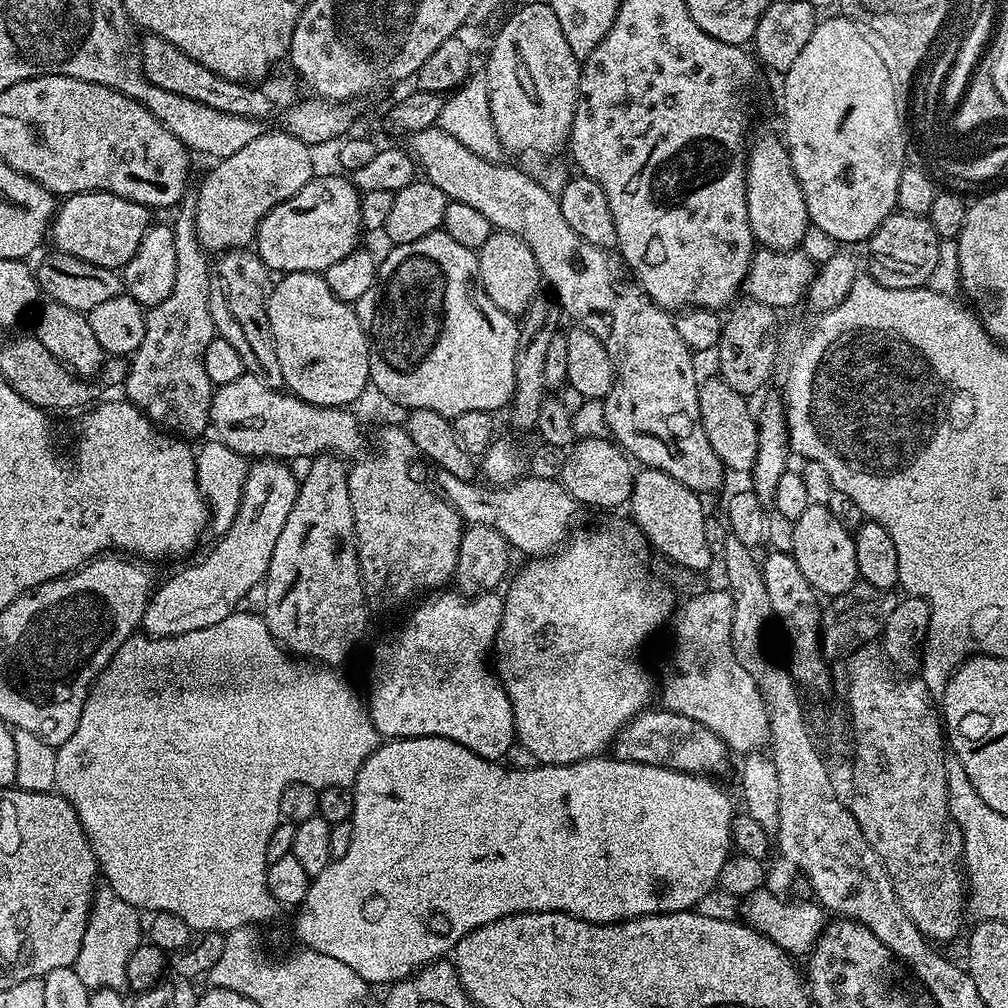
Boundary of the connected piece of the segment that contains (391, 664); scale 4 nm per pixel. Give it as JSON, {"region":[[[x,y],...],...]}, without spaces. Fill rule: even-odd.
{"region":[[[440,590],[421,599],[420,608],[405,618],[401,628],[394,629],[373,646],[368,696],[366,692],[368,717],[381,737],[437,736],[458,742],[482,758],[500,762],[516,740],[512,703],[489,664],[502,622],[504,601],[496,592],[467,596],[459,590],[448,591]]]}

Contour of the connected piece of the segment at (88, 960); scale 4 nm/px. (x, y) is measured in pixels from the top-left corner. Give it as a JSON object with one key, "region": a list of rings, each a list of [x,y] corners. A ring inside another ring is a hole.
{"region":[[[102,886],[97,889],[89,909],[82,947],[73,964],[80,981],[89,991],[96,991],[100,988],[120,990],[127,985],[126,964],[144,938],[144,926],[142,920],[140,924],[138,916],[138,910],[129,903],[122,902],[114,894],[112,888]]]}

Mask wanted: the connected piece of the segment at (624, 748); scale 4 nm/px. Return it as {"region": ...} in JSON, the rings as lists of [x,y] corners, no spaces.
{"region":[[[650,708],[637,715],[619,732],[610,750],[616,760],[707,776],[718,776],[730,757],[730,750],[708,727],[665,708]]]}

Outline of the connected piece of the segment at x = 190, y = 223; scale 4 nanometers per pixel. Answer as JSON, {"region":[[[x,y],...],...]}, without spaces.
{"region":[[[191,211],[178,213],[170,227],[174,234],[174,286],[166,302],[147,309],[146,334],[142,346],[130,357],[122,392],[157,428],[193,438],[209,431],[214,391],[204,361],[206,346],[216,337],[214,318],[210,318],[210,256],[196,237],[196,217]]]}

